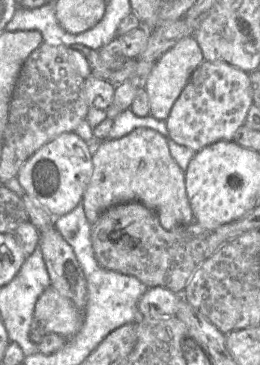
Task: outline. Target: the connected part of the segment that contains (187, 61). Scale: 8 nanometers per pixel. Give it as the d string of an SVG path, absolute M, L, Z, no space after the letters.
M194 35L179 40L166 51L153 65L147 78L144 90L149 98L149 112L158 120L165 121L169 113L188 83L193 71L204 61L203 53Z

